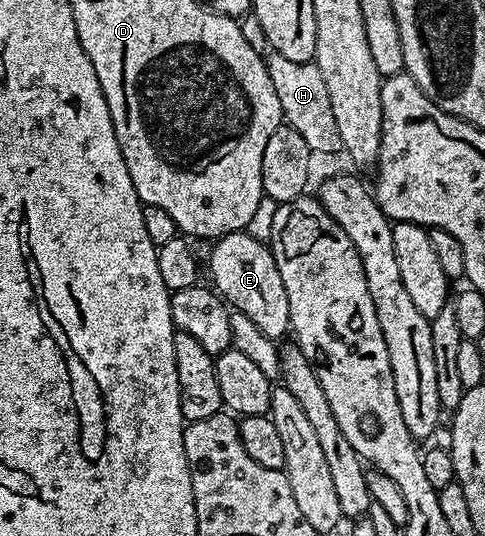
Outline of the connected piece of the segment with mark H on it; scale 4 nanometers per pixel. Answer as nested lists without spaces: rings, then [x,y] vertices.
[[[271,51],[265,57],[268,78],[272,78],[272,90],[280,98],[282,119],[304,142],[308,142],[311,153],[330,156],[333,152],[343,151],[340,130],[336,130],[336,114],[332,114],[332,102],[328,99],[328,85],[324,83],[324,74],[320,74],[318,65],[313,62],[292,62],[284,54]]]

